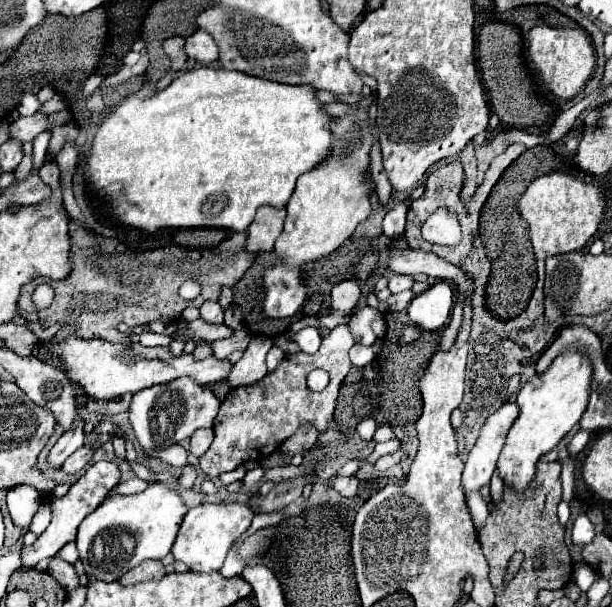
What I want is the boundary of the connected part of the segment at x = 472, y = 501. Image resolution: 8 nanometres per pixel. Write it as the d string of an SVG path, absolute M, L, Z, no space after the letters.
M478 493L478 495L472 495L472 497L468 499L468 511L470 511L470 517L472 517L472 523L474 523L476 531L480 533L482 527L484 527L484 523L486 523L486 517L490 515L490 509L488 509L488 505L482 501L480 493Z

